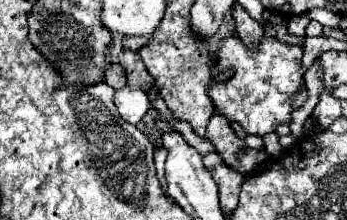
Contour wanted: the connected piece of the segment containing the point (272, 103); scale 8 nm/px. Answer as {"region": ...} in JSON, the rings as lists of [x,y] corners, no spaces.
{"region":[[[228,37],[220,43],[218,63],[214,75],[220,71],[234,69],[234,77],[224,83],[214,83],[210,87],[210,97],[214,107],[228,119],[238,121],[248,135],[268,135],[274,133],[278,125],[290,125],[292,121],[292,97],[302,91],[302,47],[280,43],[274,37],[264,37],[260,51],[248,51],[240,37]]]}

